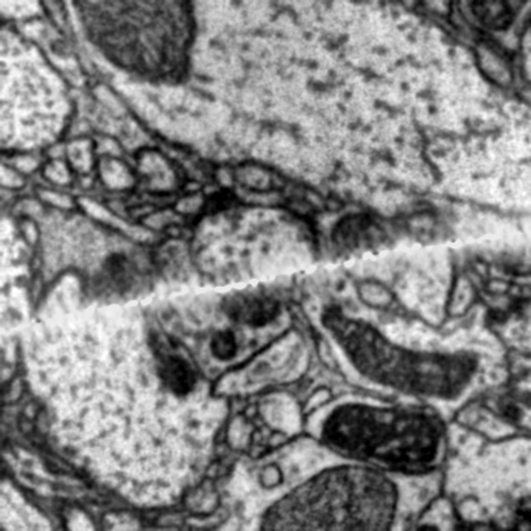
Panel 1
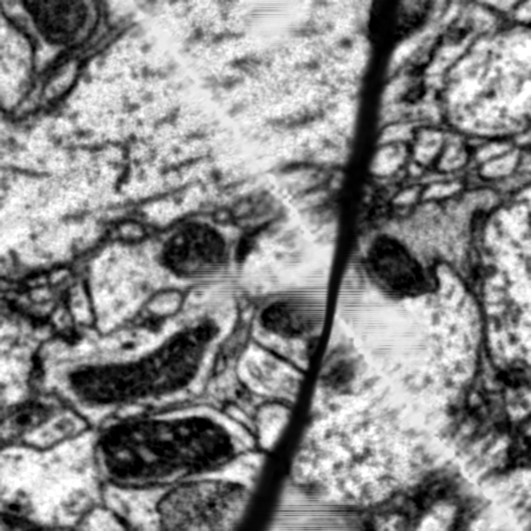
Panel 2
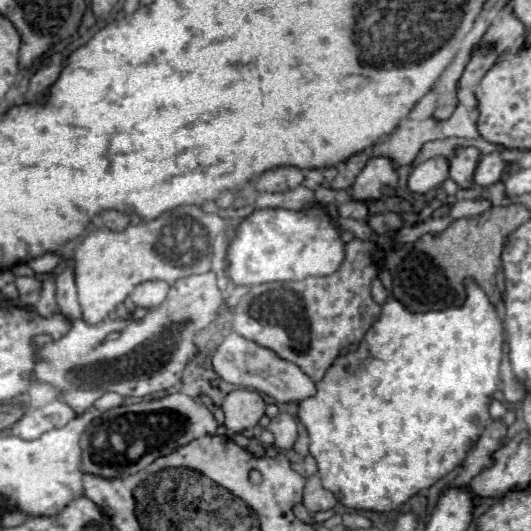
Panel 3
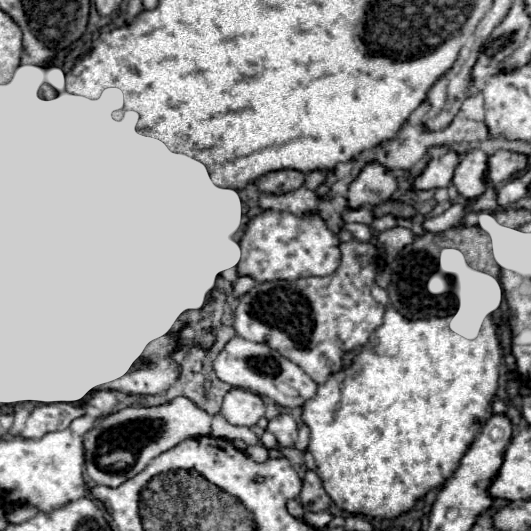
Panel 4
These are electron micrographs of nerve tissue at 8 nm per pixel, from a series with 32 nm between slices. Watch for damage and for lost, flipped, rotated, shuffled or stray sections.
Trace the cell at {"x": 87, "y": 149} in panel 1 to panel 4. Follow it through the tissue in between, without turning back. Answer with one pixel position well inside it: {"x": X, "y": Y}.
{"x": 470, "y": 182}

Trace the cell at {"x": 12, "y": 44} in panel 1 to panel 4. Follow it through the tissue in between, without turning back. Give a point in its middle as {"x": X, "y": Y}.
{"x": 522, "y": 106}

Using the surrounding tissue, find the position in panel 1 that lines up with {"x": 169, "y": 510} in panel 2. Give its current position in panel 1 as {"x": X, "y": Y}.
{"x": 385, "y": 497}

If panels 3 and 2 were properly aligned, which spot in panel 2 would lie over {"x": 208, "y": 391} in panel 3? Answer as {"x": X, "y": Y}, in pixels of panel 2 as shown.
{"x": 236, "y": 404}

